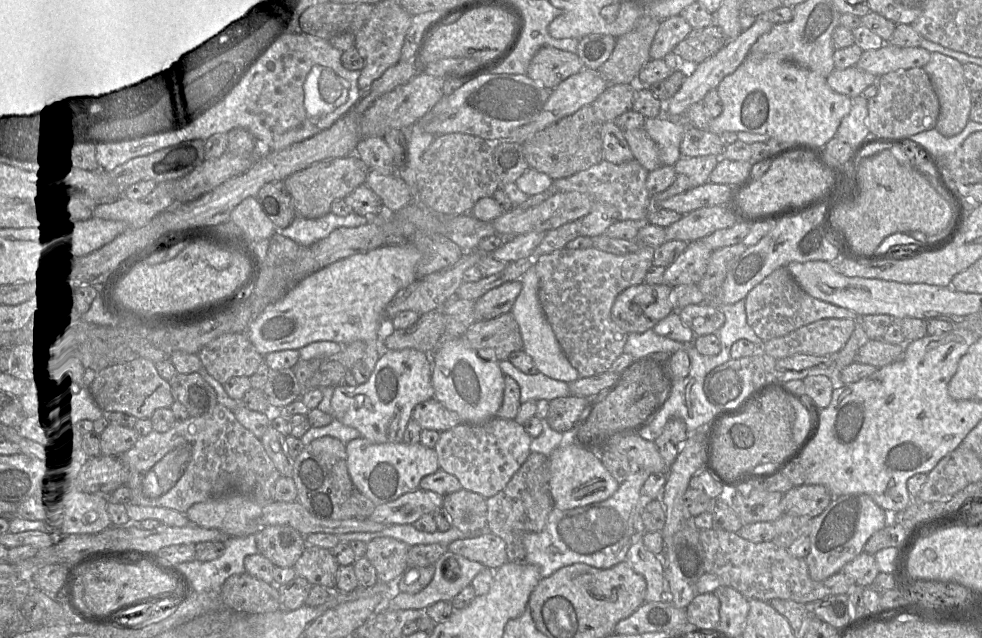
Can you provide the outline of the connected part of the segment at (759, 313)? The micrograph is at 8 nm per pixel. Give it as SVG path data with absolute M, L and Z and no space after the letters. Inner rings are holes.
M781 266L756 285L745 297L745 310L749 326L763 341L782 337L790 332L821 319L853 319L859 317L854 311L819 300L806 293L794 280L786 266Z

